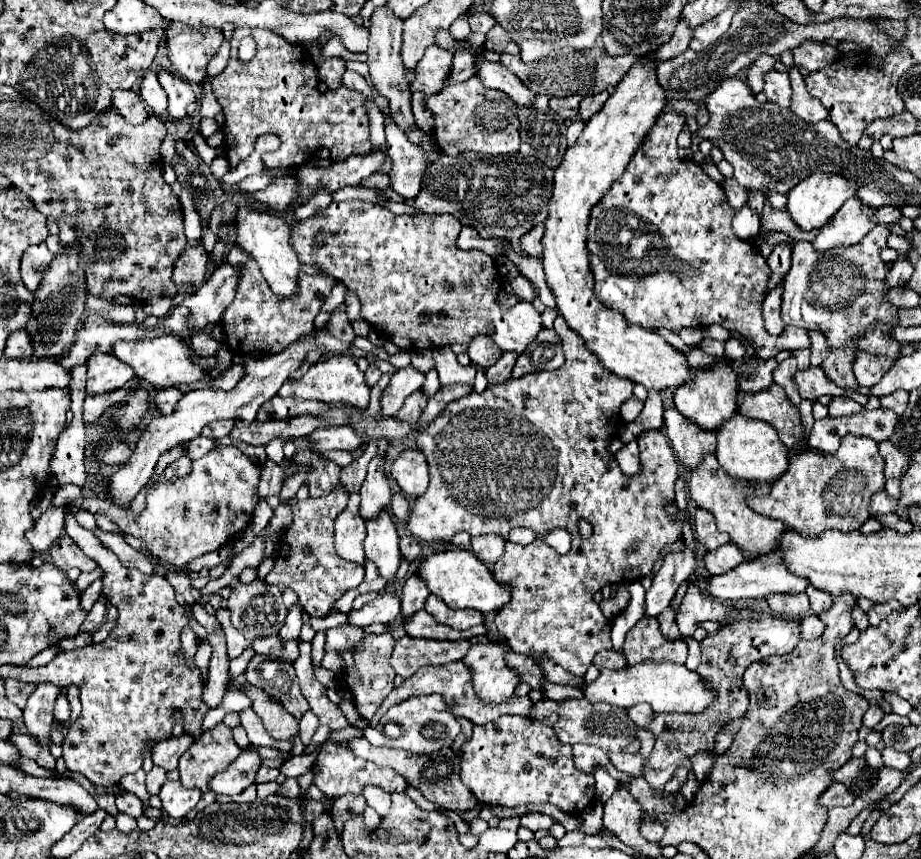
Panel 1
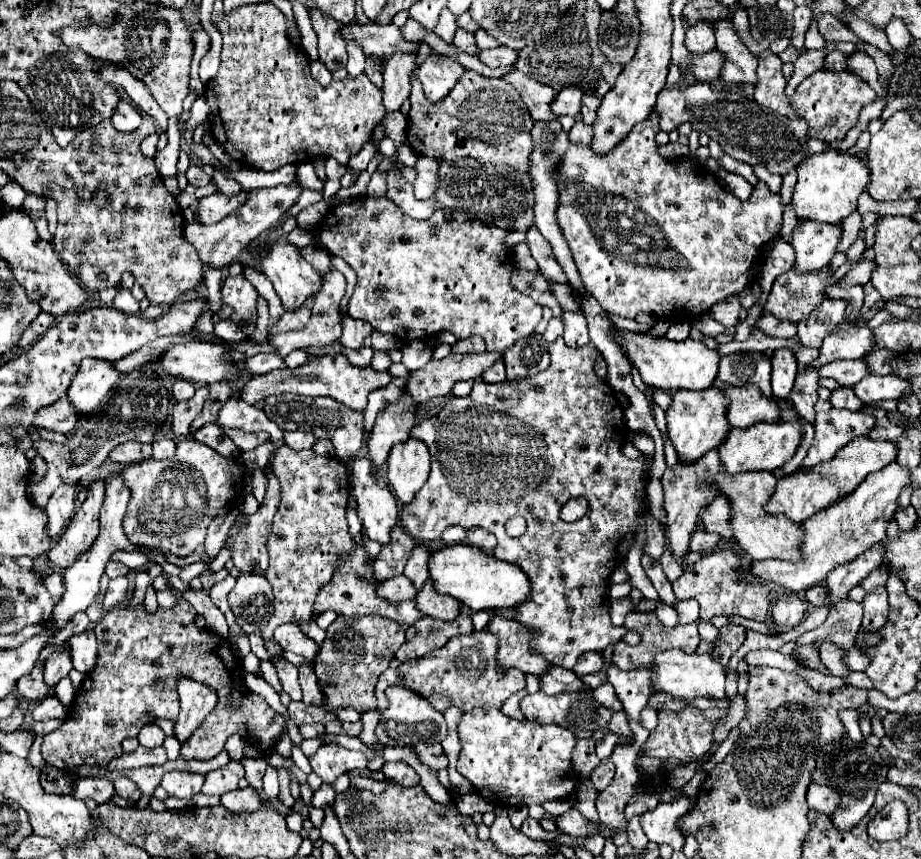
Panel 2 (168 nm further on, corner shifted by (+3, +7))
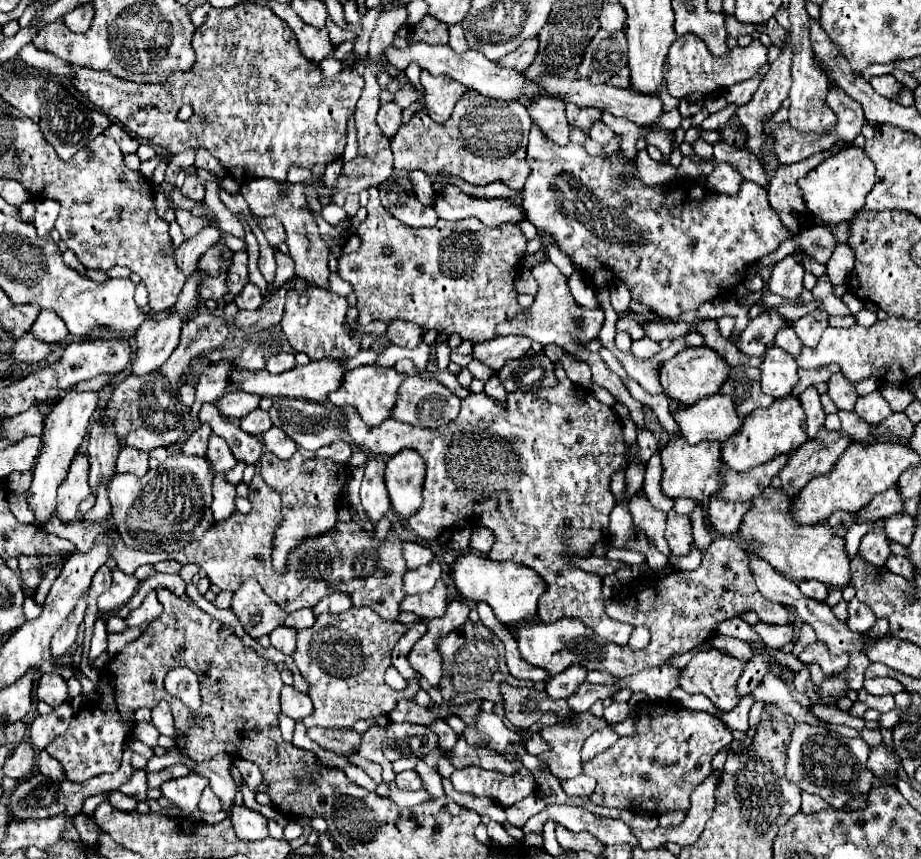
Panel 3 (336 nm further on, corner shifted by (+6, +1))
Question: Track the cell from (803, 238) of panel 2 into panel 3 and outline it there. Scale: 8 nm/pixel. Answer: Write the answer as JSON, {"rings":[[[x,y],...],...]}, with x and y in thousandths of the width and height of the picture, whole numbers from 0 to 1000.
{"rings":[[[853,298],[851,303],[840,307],[838,321],[836,321],[836,328],[834,328],[834,338],[838,342],[853,347],[856,352],[862,352],[871,340],[873,319],[875,319],[873,310],[866,307],[860,298]]]}

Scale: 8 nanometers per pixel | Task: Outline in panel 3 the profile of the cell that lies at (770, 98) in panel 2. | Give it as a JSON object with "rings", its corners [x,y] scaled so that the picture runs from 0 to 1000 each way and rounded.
{"rings":[[[745,40],[745,42],[738,42],[727,54],[725,84],[723,84],[721,93],[723,93],[725,107],[732,114],[743,114],[743,112],[749,112],[749,109],[767,109],[767,112],[771,112],[775,107],[782,107],[782,105],[788,105],[788,102],[797,100],[799,95],[806,95],[810,91],[821,88],[823,79],[830,72],[834,72],[834,58],[832,58],[832,54],[827,54],[827,49],[823,44],[817,47],[814,54],[806,55],[800,52],[786,65],[775,65],[775,63],[769,61],[767,51],[758,42]]]}

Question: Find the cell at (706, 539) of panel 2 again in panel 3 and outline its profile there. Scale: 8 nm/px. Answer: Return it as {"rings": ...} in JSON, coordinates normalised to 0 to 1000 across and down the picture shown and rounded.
{"rings":[[[727,594],[725,608],[723,608],[723,629],[732,647],[745,647],[749,633],[754,631],[751,617],[749,617],[749,603]]]}

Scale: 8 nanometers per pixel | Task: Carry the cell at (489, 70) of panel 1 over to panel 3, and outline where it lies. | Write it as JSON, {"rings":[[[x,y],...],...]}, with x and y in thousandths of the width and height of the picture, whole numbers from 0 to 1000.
{"rings":[[[591,114],[582,116],[578,126],[573,126],[580,144],[586,144],[591,156],[608,170],[615,170],[619,163],[619,144],[615,140],[615,121],[610,116]]]}

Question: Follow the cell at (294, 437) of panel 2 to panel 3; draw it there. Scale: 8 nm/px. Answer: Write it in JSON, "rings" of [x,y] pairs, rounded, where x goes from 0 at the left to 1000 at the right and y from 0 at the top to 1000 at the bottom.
{"rings":[[[295,496],[291,503],[284,505],[284,515],[287,515],[289,524],[298,526],[304,533],[313,533],[321,526],[321,517],[317,515],[317,510],[311,508],[308,501],[304,501],[300,496]]]}

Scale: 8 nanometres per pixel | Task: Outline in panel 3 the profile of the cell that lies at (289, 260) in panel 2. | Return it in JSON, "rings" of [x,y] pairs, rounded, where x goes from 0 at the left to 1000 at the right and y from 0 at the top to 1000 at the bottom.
{"rings":[[[334,335],[332,340],[337,345],[337,352],[332,356],[324,354],[326,342],[321,338],[313,340],[313,345],[311,345],[311,359],[308,359],[304,380],[306,380],[311,398],[317,403],[317,407],[332,410],[337,414],[337,419],[350,419],[352,414],[376,414],[376,417],[387,414],[393,405],[391,405],[391,393],[380,389],[374,377],[374,368],[378,361],[376,347],[360,342],[358,338]]]}

